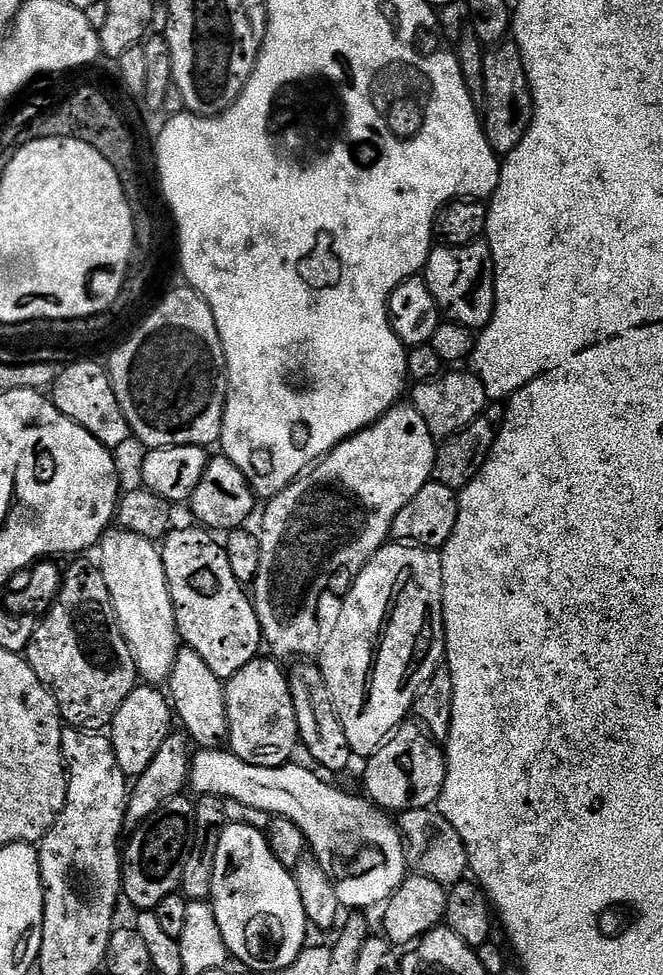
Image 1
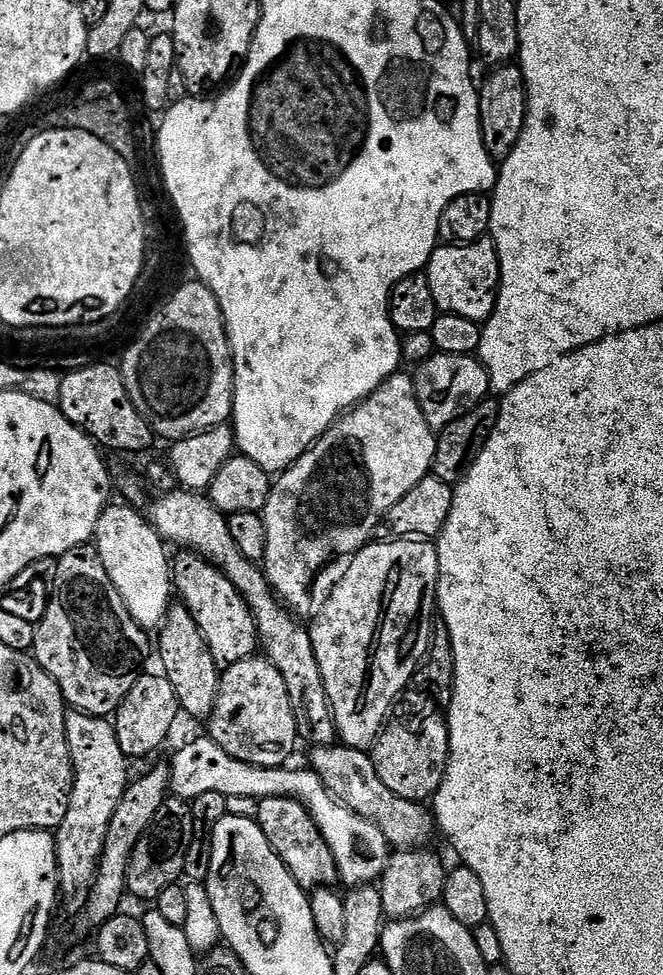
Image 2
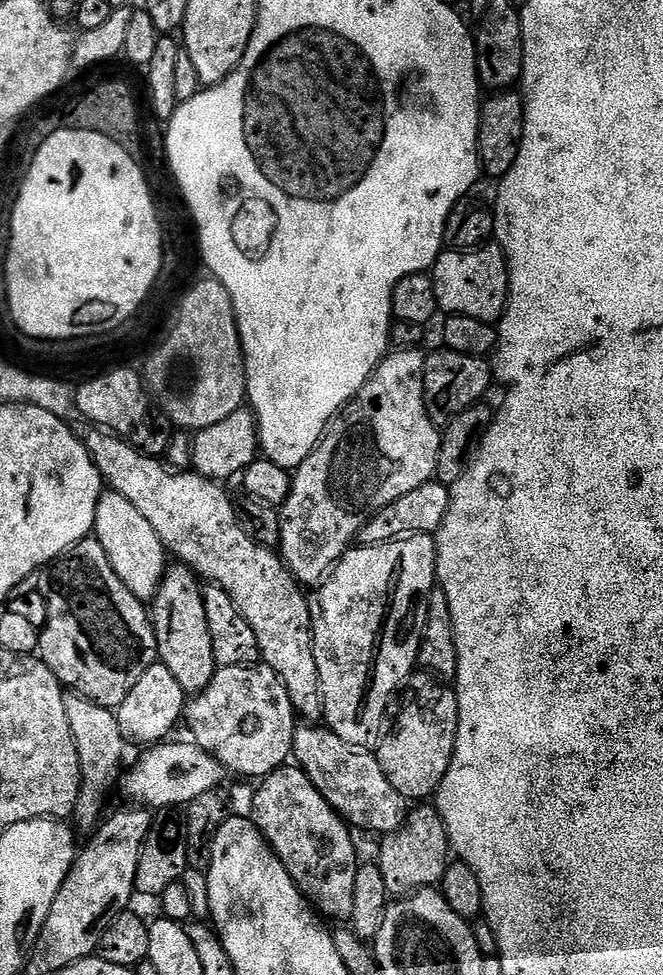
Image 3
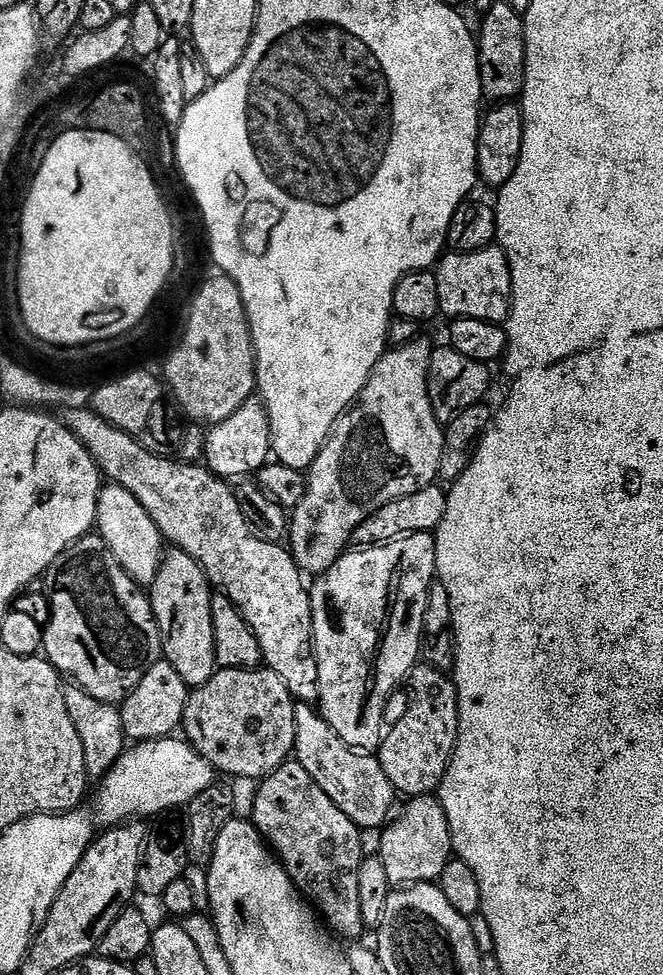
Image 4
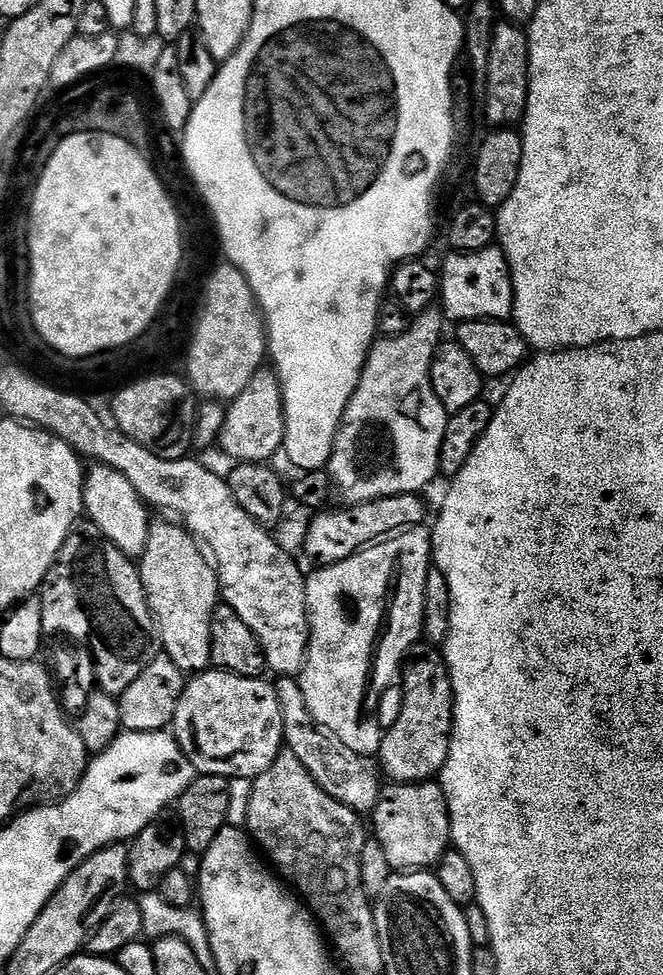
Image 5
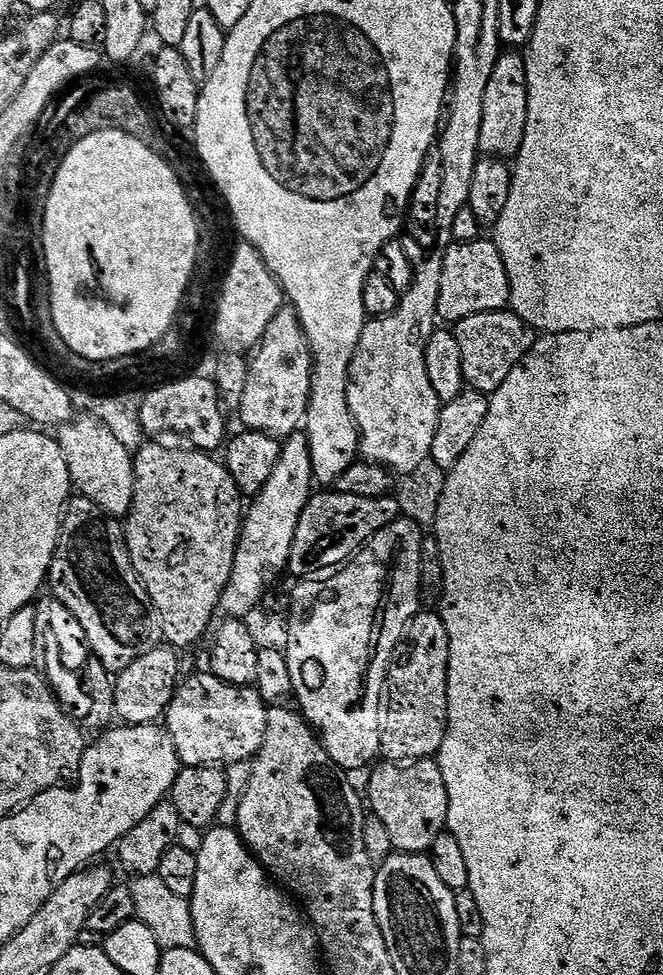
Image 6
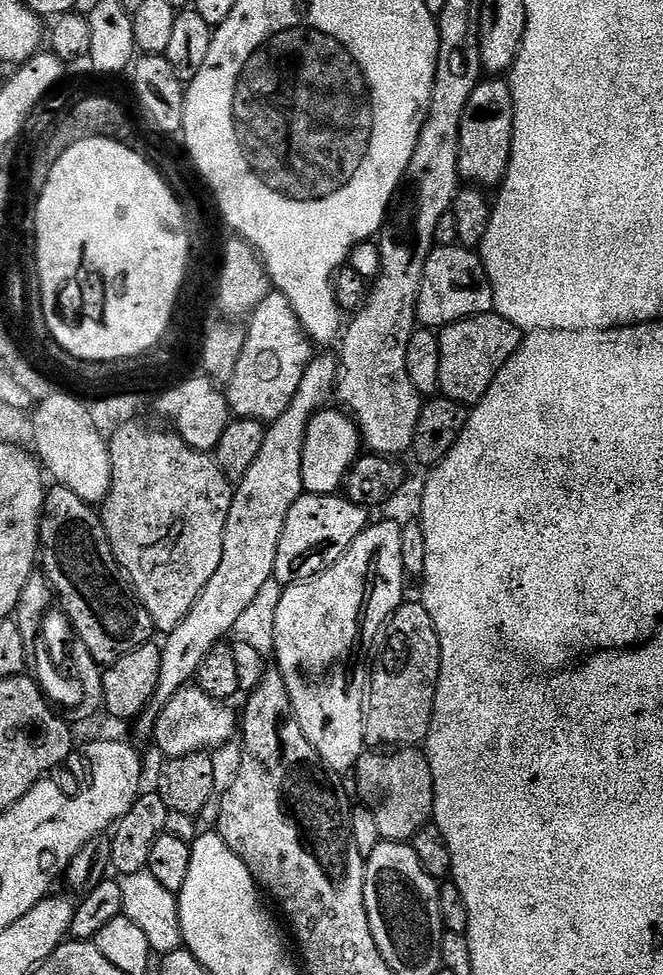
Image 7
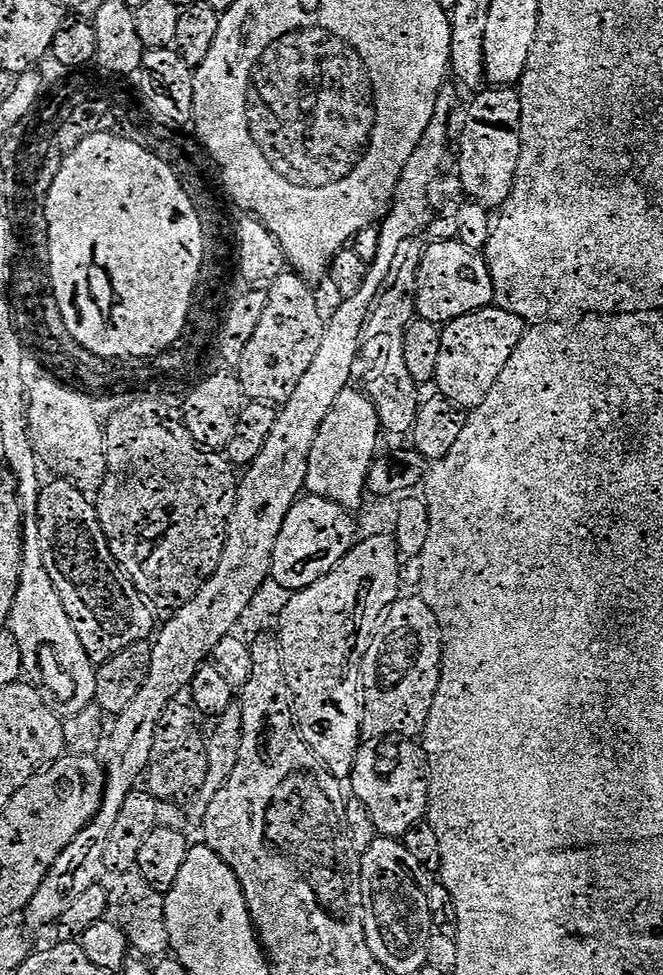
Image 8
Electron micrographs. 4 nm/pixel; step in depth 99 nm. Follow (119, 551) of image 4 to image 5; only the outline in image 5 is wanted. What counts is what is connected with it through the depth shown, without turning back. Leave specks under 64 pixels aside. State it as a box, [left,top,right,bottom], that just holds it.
[84,462,150,558]

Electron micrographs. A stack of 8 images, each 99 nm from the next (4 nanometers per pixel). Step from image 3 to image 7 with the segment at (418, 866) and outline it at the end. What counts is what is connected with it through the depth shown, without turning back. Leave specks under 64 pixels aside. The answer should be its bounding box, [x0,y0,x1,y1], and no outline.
[354,755,436,842]

